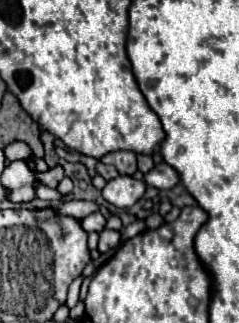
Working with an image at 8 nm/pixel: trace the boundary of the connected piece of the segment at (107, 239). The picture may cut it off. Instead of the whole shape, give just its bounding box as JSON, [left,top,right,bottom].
[98,229,120,253]

